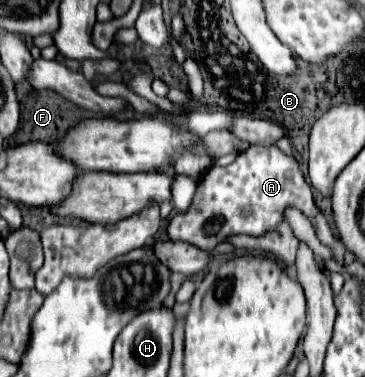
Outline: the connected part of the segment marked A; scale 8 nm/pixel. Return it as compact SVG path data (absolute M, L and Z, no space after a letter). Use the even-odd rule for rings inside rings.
M252 144L246 152L238 154L238 158L230 166L208 168L208 172L198 182L192 206L182 214L172 216L166 232L170 240L182 240L194 244L200 250L212 250L216 244L234 234L260 236L268 230L274 230L276 224L284 220L286 206L296 206L308 218L316 218L318 240L328 246L334 254L334 260L344 266L344 244L340 244L340 240L334 236L332 226L328 226L326 218L316 208L312 190L304 180L298 160L284 154L276 146Z

